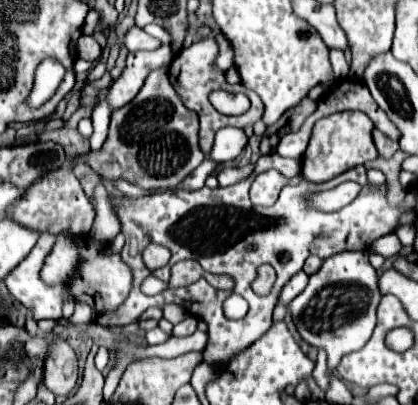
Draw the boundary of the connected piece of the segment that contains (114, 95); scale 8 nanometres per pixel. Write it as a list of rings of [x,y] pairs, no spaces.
[[[161,45],[157,51],[135,51],[127,55],[127,67],[125,71],[119,75],[119,79],[113,81],[107,99],[111,103],[113,109],[119,109],[123,105],[127,105],[143,87],[147,75],[153,69],[159,69],[163,65],[169,65],[173,59],[171,47],[169,45]]]

